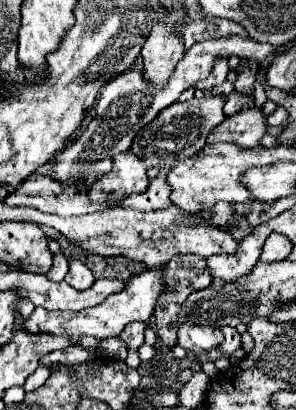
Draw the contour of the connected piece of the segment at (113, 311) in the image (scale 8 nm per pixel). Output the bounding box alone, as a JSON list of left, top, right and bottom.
[24,264,166,344]

